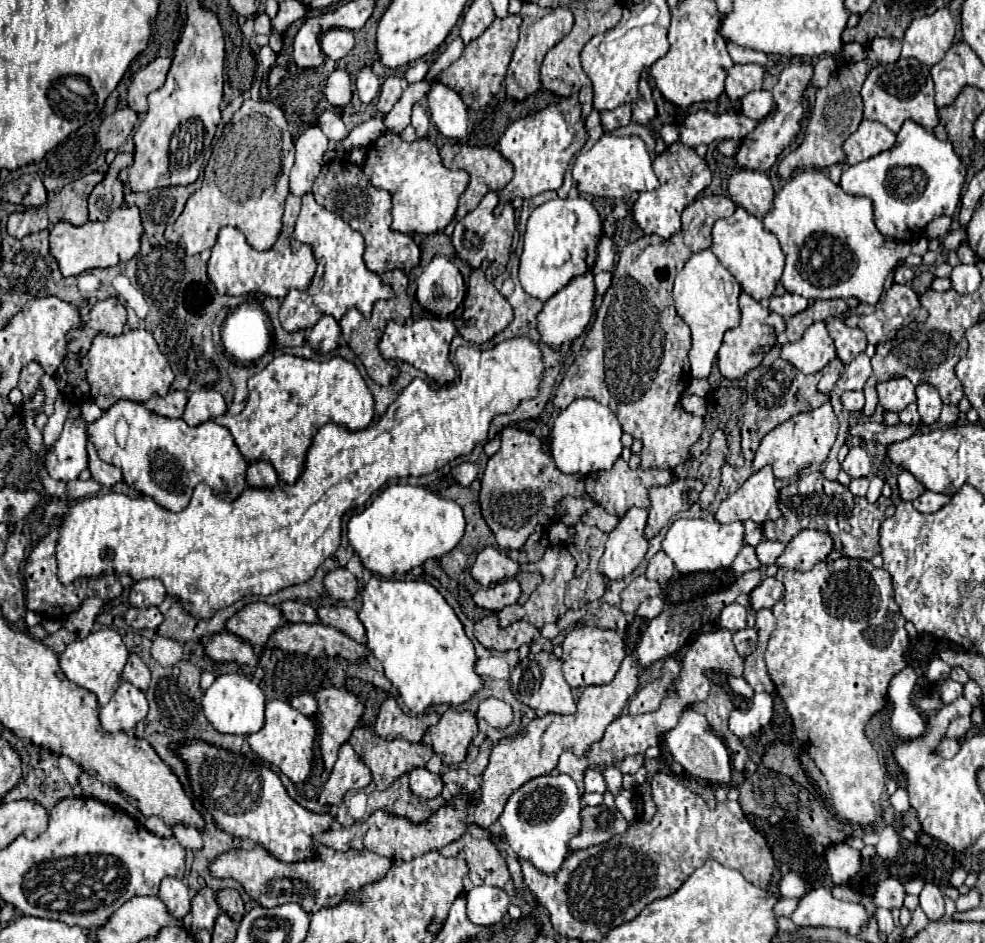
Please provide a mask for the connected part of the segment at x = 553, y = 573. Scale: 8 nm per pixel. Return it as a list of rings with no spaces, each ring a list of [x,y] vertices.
[[[550,545],[546,549],[544,557],[538,563],[534,563],[534,571],[540,571],[542,577],[544,577],[544,581],[534,589],[534,593],[528,597],[526,603],[522,603],[522,605],[508,605],[508,607],[504,607],[504,609],[500,609],[496,613],[496,617],[500,621],[500,627],[504,629],[510,623],[520,621],[520,619],[528,621],[530,625],[534,625],[538,629],[544,627],[544,625],[548,625],[548,623],[556,623],[566,613],[566,607],[564,607],[564,589],[572,581],[574,569],[576,569],[576,559],[564,549],[564,545]]]

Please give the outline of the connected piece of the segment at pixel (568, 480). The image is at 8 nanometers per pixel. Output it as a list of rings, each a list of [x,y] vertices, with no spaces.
[[[516,427],[502,429],[502,447],[488,459],[480,489],[480,509],[496,543],[502,549],[520,549],[538,525],[548,529],[554,523],[554,507],[564,495],[582,497],[584,477],[558,471],[554,459],[542,451],[540,439],[532,433]]]

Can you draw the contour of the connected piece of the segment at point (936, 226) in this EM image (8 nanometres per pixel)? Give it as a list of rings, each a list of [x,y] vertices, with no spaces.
[[[942,215],[942,217],[936,217],[934,221],[930,221],[930,223],[926,225],[924,235],[926,235],[928,239],[940,239],[940,237],[944,237],[948,231],[950,231],[950,217]]]

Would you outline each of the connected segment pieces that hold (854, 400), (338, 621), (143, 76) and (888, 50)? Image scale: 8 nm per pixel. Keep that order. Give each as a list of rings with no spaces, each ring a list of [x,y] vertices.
[[[846,391],[846,393],[840,395],[840,401],[842,401],[842,405],[848,411],[862,411],[862,407],[864,407],[864,393],[862,391]]]
[[[330,605],[330,607],[320,607],[318,609],[318,615],[320,615],[320,621],[324,625],[330,625],[330,627],[336,627],[340,629],[342,633],[346,633],[348,637],[356,639],[356,641],[362,641],[366,631],[364,631],[364,625],[360,623],[358,619],[358,613],[346,605]]]
[[[158,57],[134,75],[134,79],[128,87],[128,105],[130,105],[130,109],[134,109],[136,113],[144,113],[148,109],[146,97],[148,97],[148,93],[152,93],[152,91],[156,91],[164,85],[170,63],[172,61],[168,57]]]
[[[874,39],[868,49],[868,59],[880,65],[896,63],[900,57],[900,47],[902,43],[898,39]]]

